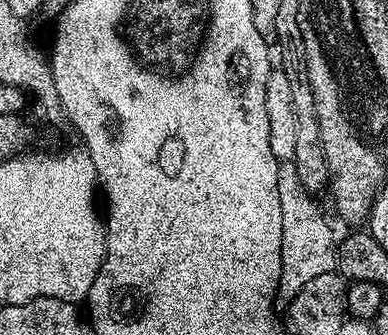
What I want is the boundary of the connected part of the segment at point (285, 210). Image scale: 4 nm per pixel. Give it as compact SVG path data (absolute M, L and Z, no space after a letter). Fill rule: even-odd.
M291 160L281 161L278 171L278 204L282 207L282 275L278 293L285 302L292 301L298 295L298 291L302 291L302 287L306 287L306 283L318 279L318 275L326 275L337 268L338 237L332 234L327 219L320 214L314 201L315 198L308 194L306 187L302 187L294 163Z

